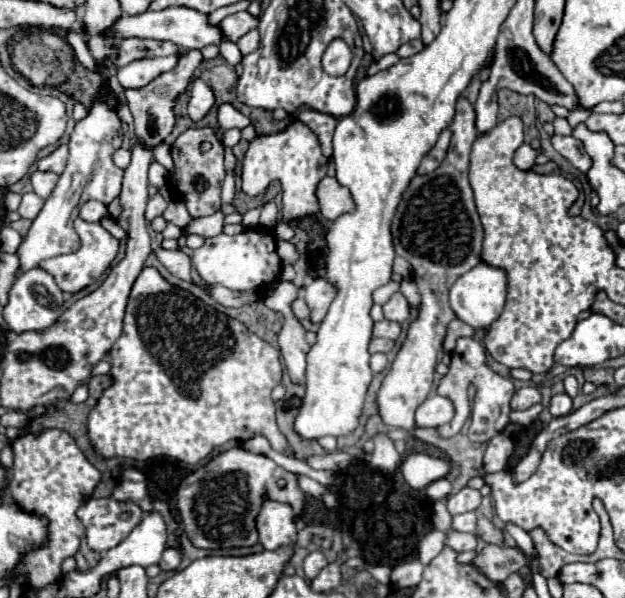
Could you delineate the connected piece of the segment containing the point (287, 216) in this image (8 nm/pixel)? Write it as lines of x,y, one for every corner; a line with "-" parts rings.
294,120
286,130
266,136
256,136
244,156
242,180
250,180
250,176
276,176
282,182
282,220
290,222
296,218
312,216
320,212
316,186
326,176
328,158
320,150
318,136
300,120

